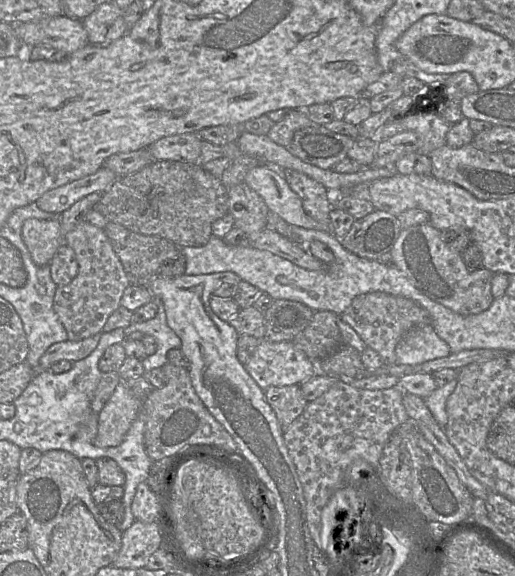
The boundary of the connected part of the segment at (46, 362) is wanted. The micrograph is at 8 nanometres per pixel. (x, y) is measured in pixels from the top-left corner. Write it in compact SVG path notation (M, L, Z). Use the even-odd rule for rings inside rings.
M99 332L79 341L66 340L51 345L39 359L38 368L34 368L35 374L60 360L76 362L84 359L95 349L101 336L102 332Z

